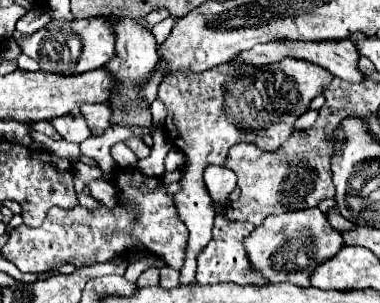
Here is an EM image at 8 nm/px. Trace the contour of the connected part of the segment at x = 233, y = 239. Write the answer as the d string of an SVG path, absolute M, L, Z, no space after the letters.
M225 214L215 216L213 238L207 248L197 258L197 282L199 284L219 284L219 282L235 282L235 284L267 284L265 278L251 270L247 252L243 248L243 238L251 234L255 226L251 222L231 222Z

